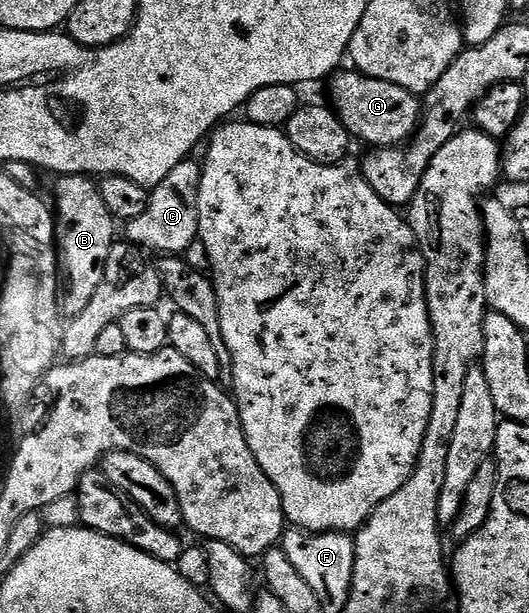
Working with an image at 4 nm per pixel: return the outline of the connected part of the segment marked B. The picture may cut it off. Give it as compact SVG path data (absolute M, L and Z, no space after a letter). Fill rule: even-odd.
M82 174L58 175L56 180L57 185L53 188L54 194L57 195L55 251L59 261L59 272L63 277L63 295L60 297L59 307L66 317L72 318L87 310L95 290L99 290L103 282L105 263L115 243L115 221L103 203L96 179Z

